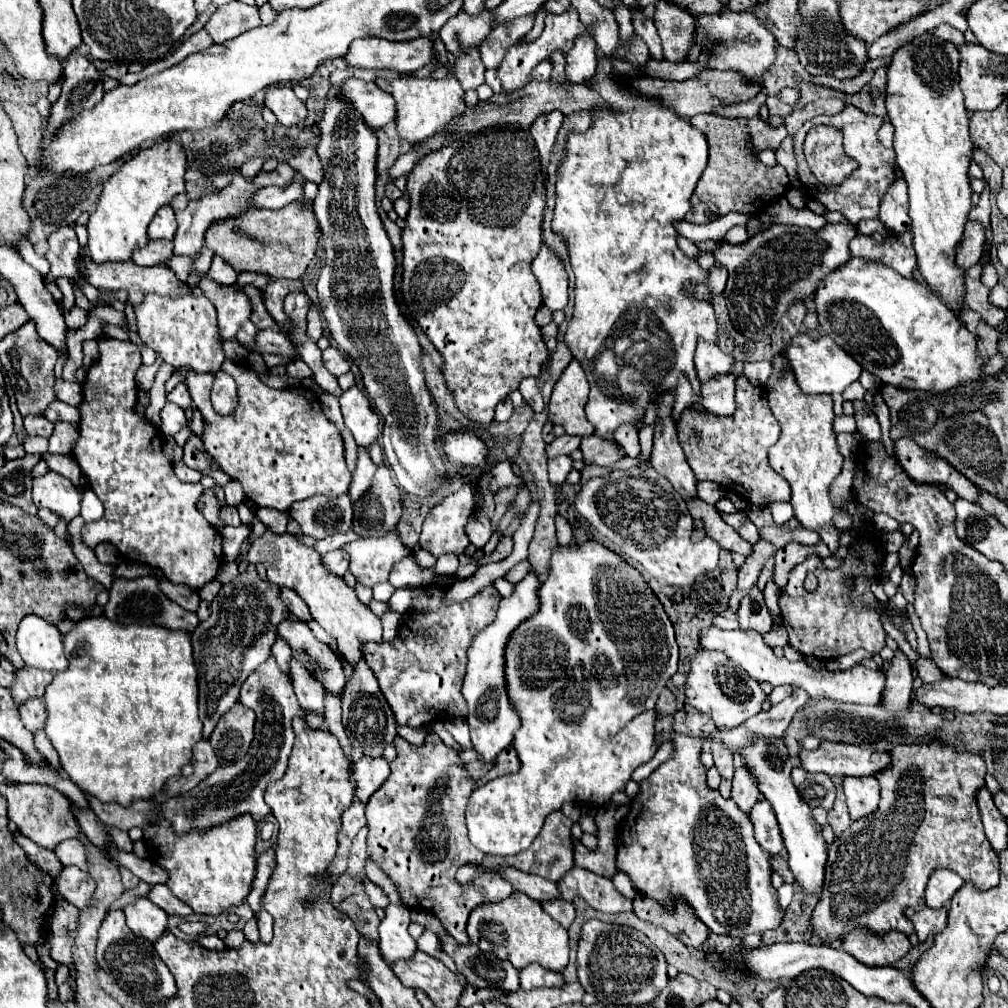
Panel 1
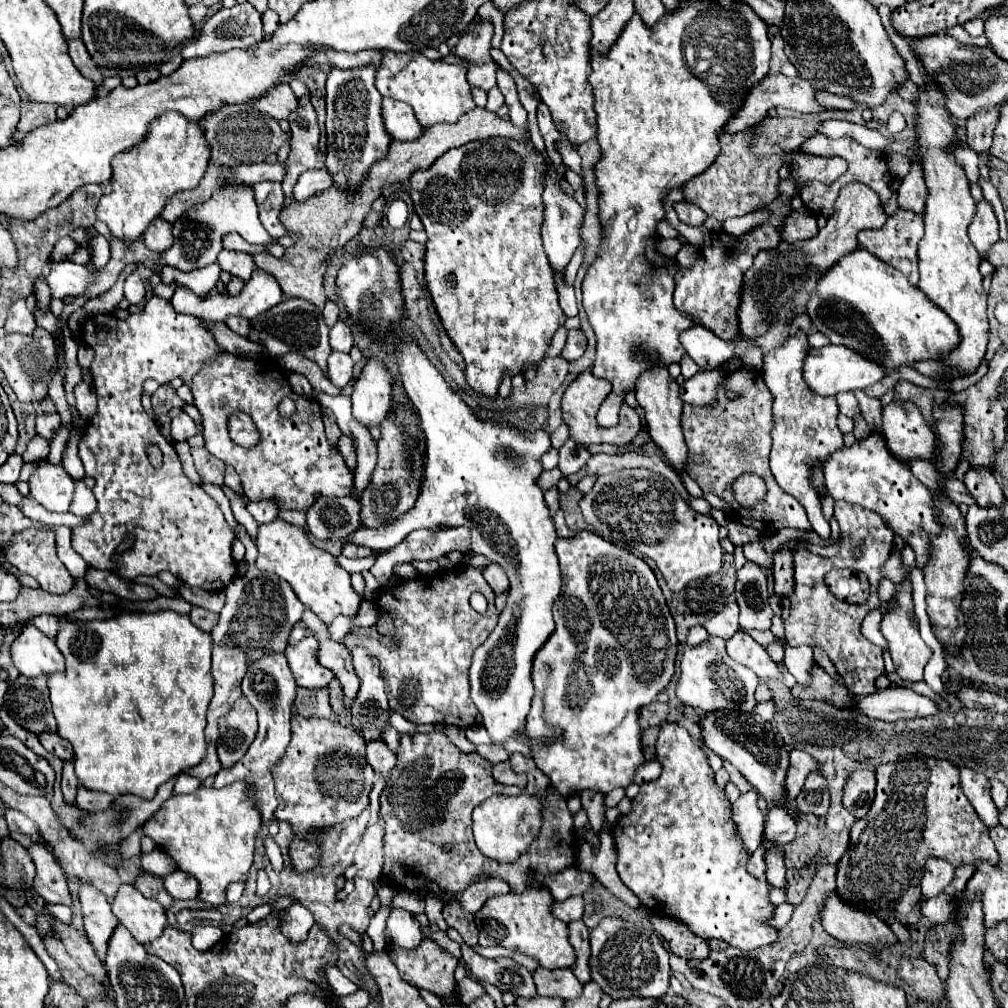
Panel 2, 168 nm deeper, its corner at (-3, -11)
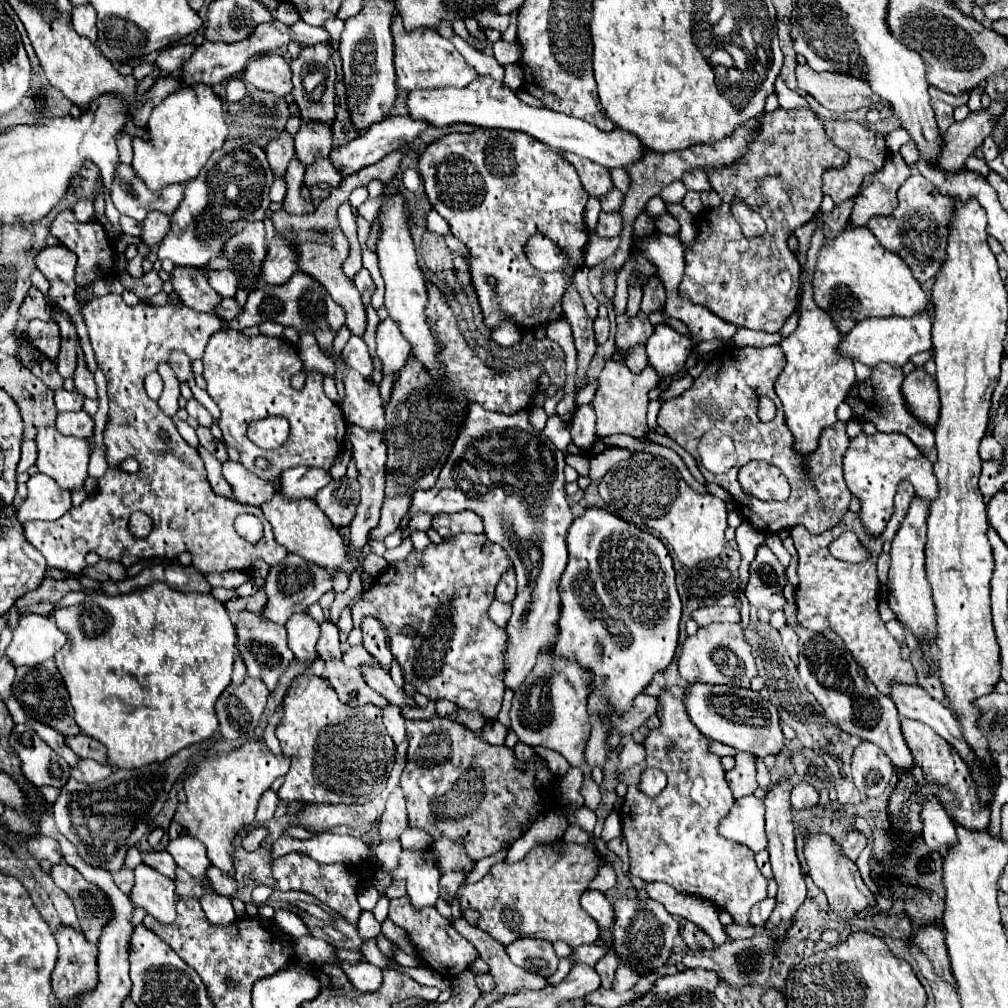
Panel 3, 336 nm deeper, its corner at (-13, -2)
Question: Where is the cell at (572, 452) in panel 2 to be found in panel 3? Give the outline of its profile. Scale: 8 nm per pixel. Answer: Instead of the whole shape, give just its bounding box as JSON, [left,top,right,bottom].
[571,404,595,448]

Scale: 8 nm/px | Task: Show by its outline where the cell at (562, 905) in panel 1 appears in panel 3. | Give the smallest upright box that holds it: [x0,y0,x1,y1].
[595,954,619,988]

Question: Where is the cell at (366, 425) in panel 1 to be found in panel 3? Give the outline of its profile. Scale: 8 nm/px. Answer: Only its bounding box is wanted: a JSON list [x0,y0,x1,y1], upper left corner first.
[377,316,411,372]

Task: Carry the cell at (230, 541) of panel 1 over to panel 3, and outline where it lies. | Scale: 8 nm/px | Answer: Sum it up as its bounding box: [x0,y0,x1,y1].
[279,468,331,498]

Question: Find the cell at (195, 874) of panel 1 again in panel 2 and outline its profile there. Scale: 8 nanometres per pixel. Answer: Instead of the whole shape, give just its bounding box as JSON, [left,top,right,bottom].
[143,781,261,907]

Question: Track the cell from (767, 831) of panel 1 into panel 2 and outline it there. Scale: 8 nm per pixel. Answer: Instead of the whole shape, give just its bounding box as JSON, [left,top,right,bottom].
[765,807,797,847]

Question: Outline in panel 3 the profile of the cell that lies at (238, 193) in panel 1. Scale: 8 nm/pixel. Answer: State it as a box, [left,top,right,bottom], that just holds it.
[267,128,295,176]

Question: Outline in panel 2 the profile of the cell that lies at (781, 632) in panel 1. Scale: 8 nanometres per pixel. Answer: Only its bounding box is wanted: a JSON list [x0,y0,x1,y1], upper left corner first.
[749,631,785,647]

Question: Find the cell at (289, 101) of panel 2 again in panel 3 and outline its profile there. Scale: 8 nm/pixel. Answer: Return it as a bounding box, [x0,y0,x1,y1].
[243,54,293,98]

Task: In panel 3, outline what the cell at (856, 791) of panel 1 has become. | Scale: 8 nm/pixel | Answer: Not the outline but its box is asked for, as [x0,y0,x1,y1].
[851,740,893,796]

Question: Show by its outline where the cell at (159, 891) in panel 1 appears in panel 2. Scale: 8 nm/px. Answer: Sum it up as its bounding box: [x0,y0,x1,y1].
[135,873,173,907]

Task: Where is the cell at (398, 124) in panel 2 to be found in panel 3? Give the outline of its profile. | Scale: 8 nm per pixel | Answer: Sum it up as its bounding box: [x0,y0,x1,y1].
[409,76,647,168]

